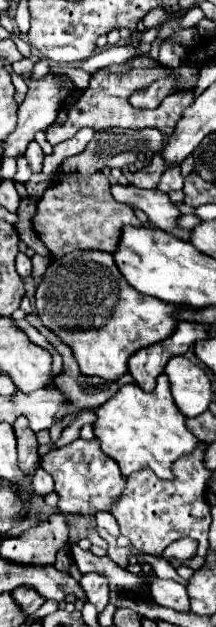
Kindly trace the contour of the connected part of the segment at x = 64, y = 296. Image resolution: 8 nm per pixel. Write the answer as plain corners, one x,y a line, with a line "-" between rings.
76,250
64,258
54,258
36,290
36,310
42,322
72,348
80,372
116,380
128,372
128,358
154,342
168,338
176,326
176,304
144,296
122,278
112,254
96,250

